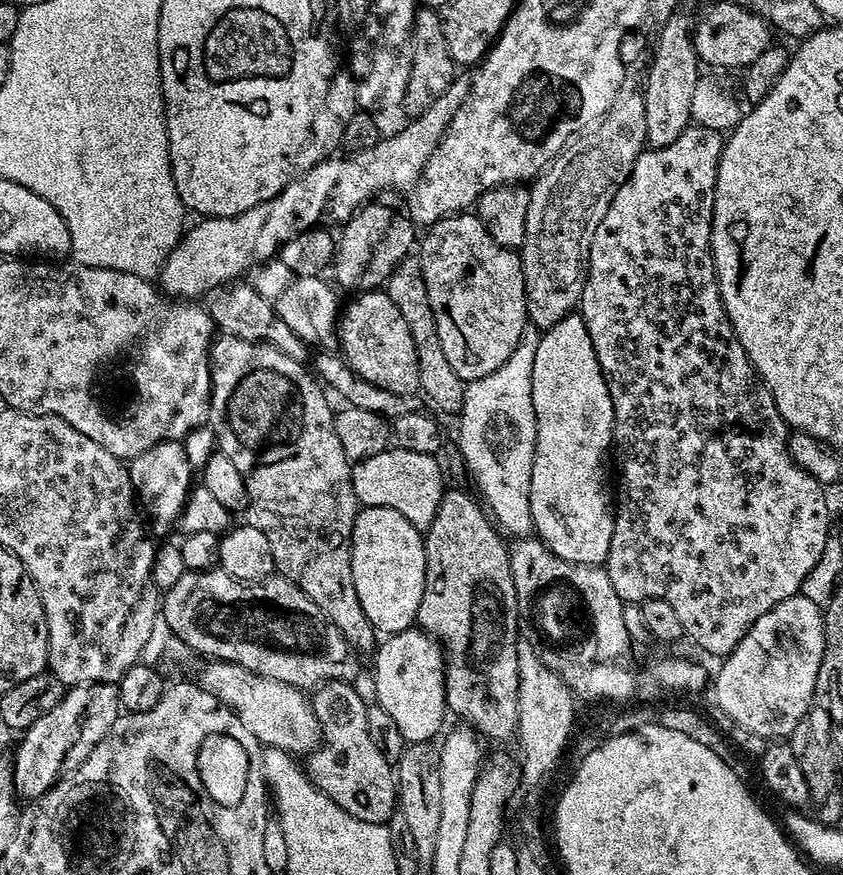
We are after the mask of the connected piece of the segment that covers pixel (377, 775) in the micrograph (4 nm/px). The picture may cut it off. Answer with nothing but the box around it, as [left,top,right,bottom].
[306,680,398,825]

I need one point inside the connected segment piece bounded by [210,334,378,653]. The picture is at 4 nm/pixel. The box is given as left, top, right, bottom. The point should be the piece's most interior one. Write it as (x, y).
(278, 429)

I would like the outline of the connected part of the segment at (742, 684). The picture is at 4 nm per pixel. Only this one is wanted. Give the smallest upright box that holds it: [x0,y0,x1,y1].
[715,594,824,738]

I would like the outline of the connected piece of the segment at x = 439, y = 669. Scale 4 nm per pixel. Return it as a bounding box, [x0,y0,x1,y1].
[376,626,449,744]

